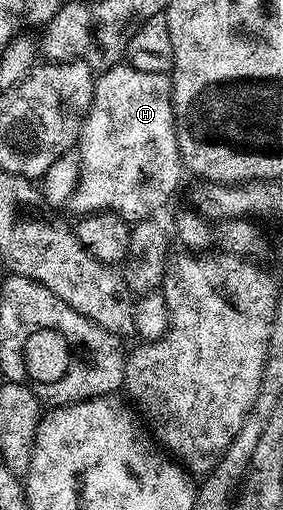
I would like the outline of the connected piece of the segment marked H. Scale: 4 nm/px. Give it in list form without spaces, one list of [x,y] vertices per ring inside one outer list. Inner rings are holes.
[[[118,65],[116,67],[108,67],[96,76],[93,85],[93,100],[89,106],[89,112],[85,118],[85,123],[81,127],[81,138],[79,140],[79,150],[81,153],[81,176],[79,177],[79,185],[75,189],[75,193],[71,193],[67,207],[68,210],[74,211],[74,216],[90,215],[96,211],[114,211],[119,217],[123,217],[126,223],[132,225],[156,216],[157,210],[172,197],[177,191],[177,186],[181,183],[181,171],[183,172],[183,164],[181,154],[179,153],[179,145],[177,144],[177,120],[173,117],[173,84],[169,75],[163,73],[143,73],[143,69],[135,69],[128,65]]]

